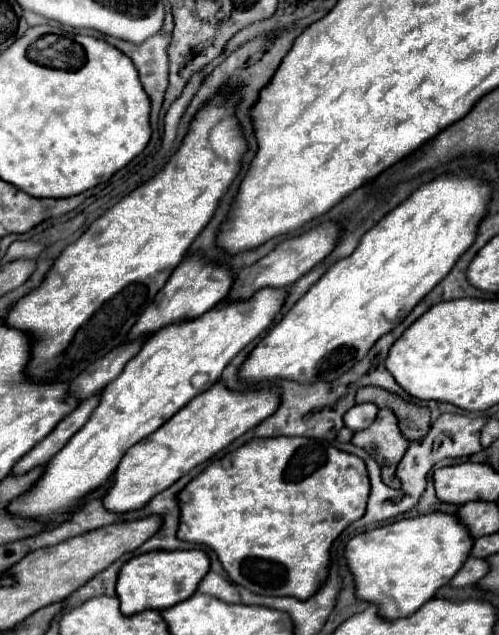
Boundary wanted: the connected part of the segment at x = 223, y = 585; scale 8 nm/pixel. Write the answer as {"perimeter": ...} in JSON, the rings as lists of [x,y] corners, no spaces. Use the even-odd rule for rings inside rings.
{"perimeter":[[[208,572],[202,582],[198,584],[198,592],[202,594],[210,594],[218,600],[224,600],[224,602],[240,602],[240,594],[238,590],[220,574],[216,572]]]}

